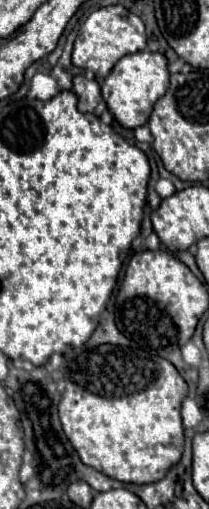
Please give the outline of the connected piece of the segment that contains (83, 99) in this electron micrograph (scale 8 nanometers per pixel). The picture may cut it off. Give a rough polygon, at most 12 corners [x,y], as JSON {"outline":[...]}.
{"outline":[[83,75],[73,79],[81,113],[101,115],[105,101],[97,81]]}

